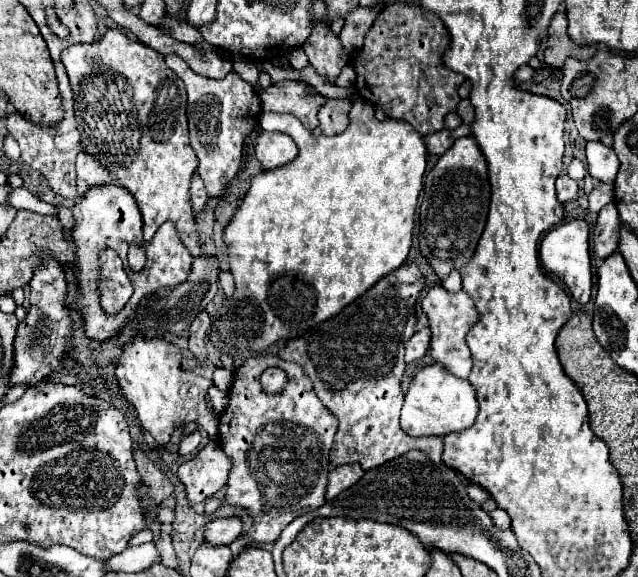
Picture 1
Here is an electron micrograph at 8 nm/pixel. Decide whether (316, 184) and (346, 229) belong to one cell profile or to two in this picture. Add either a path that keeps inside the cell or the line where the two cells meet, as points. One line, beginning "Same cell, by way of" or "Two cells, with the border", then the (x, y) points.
Same cell, by way of (344, 189)

